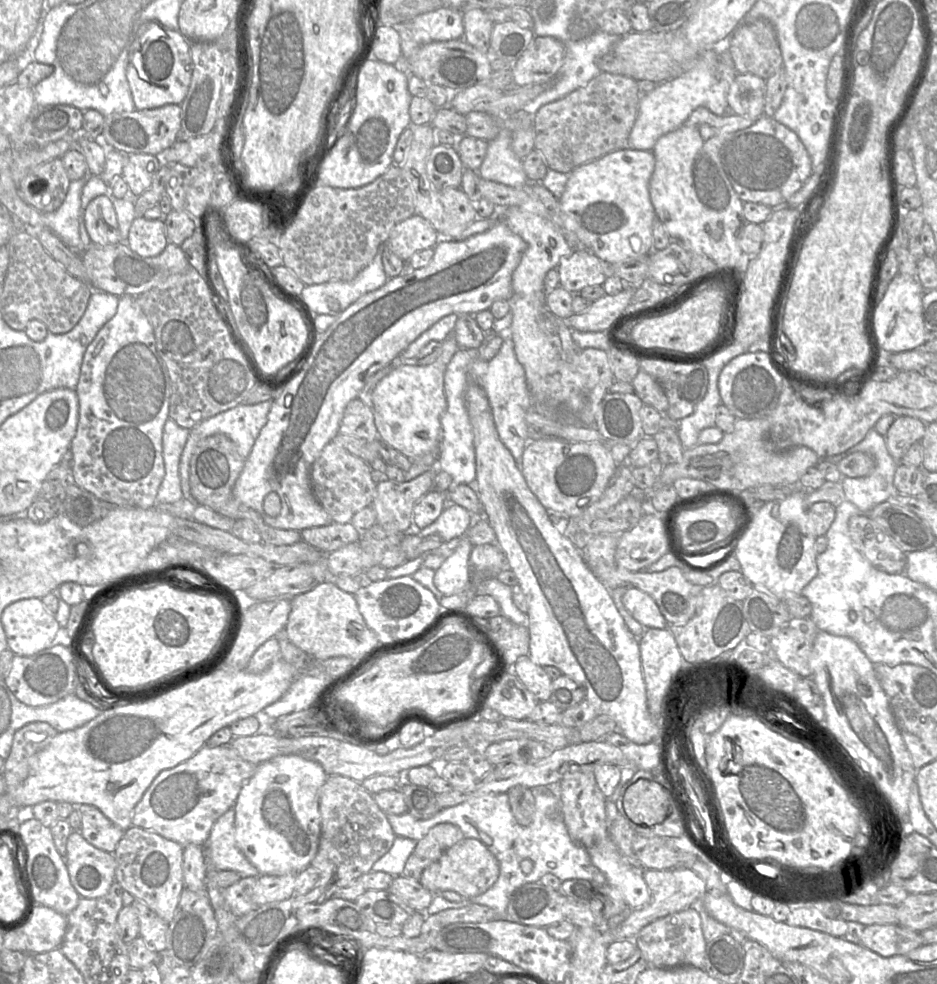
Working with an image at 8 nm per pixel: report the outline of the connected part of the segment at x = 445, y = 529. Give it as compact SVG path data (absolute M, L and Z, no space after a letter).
M454 503L452 505L446 505L442 513L439 515L439 517L433 523L422 529L418 528L413 523L413 515L412 515L412 524L408 529L408 531L405 533L417 534L421 537L426 537L430 534L437 534L441 537L442 542L446 542L453 538L466 535L467 530L469 529L469 523L470 523L469 511L463 508L462 506L459 506Z

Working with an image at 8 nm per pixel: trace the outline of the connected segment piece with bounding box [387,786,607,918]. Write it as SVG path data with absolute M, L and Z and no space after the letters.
M556 787L532 788L535 799L535 811L529 826L520 826L509 805L507 793L490 793L470 798L456 806L441 809L427 820L416 819L409 813L402 815L387 814L387 819L396 836L419 841L431 828L441 823L450 823L459 827L465 838L480 840L494 855L499 863L499 877L485 893L464 899L461 902L449 902L434 895L425 915L433 915L447 909L460 909L471 903L490 907L498 917L506 916L506 909L513 893L528 883L539 883L545 874L553 874L562 882L571 879L583 879L606 885L605 875L596 868L586 848L576 843L568 834L562 819L560 802Z

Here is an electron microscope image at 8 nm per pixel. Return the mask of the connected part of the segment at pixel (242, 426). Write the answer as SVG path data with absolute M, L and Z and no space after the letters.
M268 400L258 404L240 404L232 409L226 410L211 418L208 418L194 428L190 429L189 436L182 451L179 462L179 476L183 498L187 499L193 504L198 504L191 495L189 485L190 459L198 443L211 435L225 434L236 444L240 455L246 459L249 456L261 429L267 423L272 402L273 400Z

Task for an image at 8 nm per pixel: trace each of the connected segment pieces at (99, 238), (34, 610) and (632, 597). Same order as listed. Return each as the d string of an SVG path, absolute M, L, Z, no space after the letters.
M107 195L98 196L88 204L85 226L94 245L106 246L122 242L117 214Z
M40 598L22 599L9 604L2 612L1 622L8 649L18 656L34 655L62 639L62 628Z
M628 587L622 603L632 617L645 628L666 628L667 621L653 598L636 587Z

